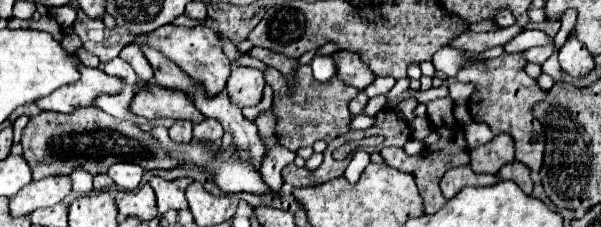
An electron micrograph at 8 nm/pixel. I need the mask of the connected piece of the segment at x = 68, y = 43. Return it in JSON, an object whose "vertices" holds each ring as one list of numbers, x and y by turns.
{"vertices":[[65,32,61,44,63,44,63,48,65,48,69,54,75,54,79,46,81,46,81,40,79,40,79,36,77,36,75,32]]}

